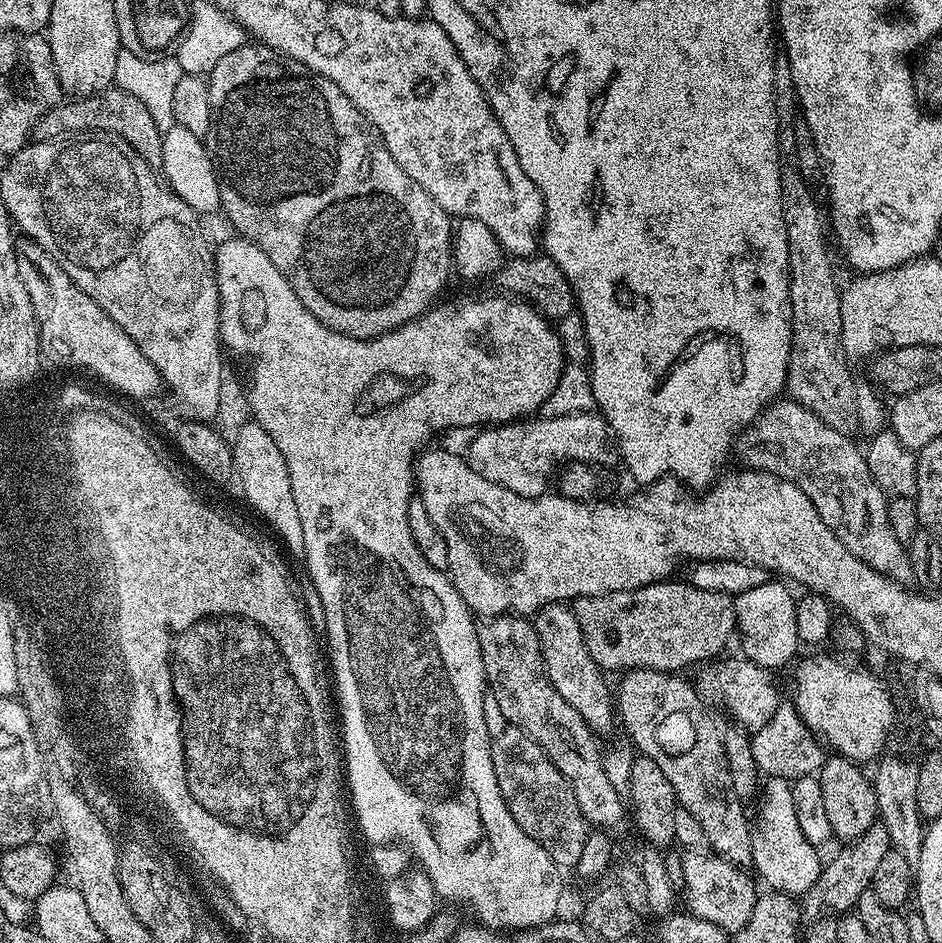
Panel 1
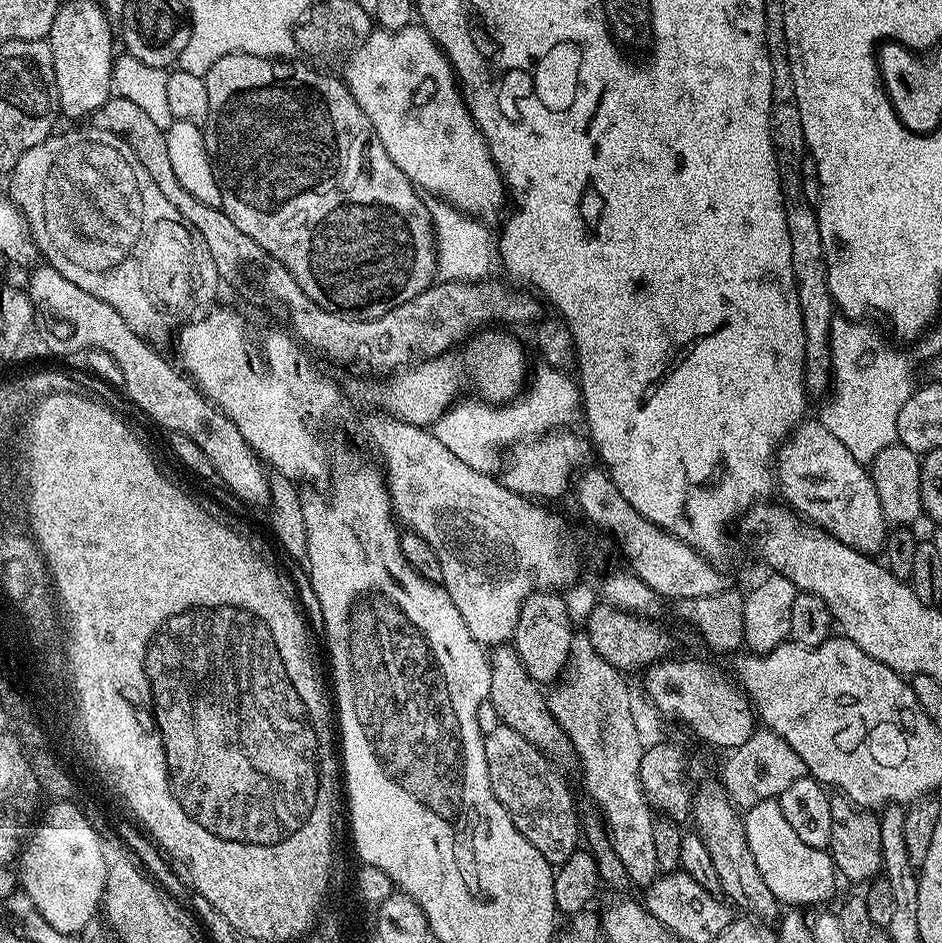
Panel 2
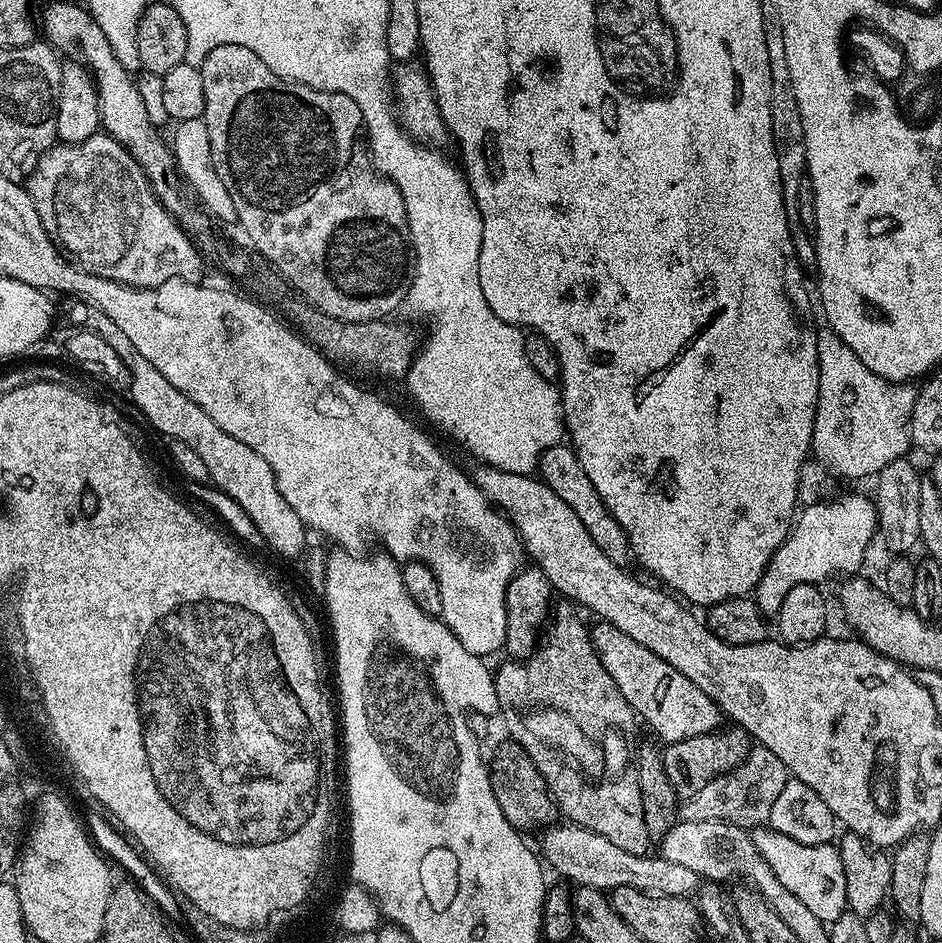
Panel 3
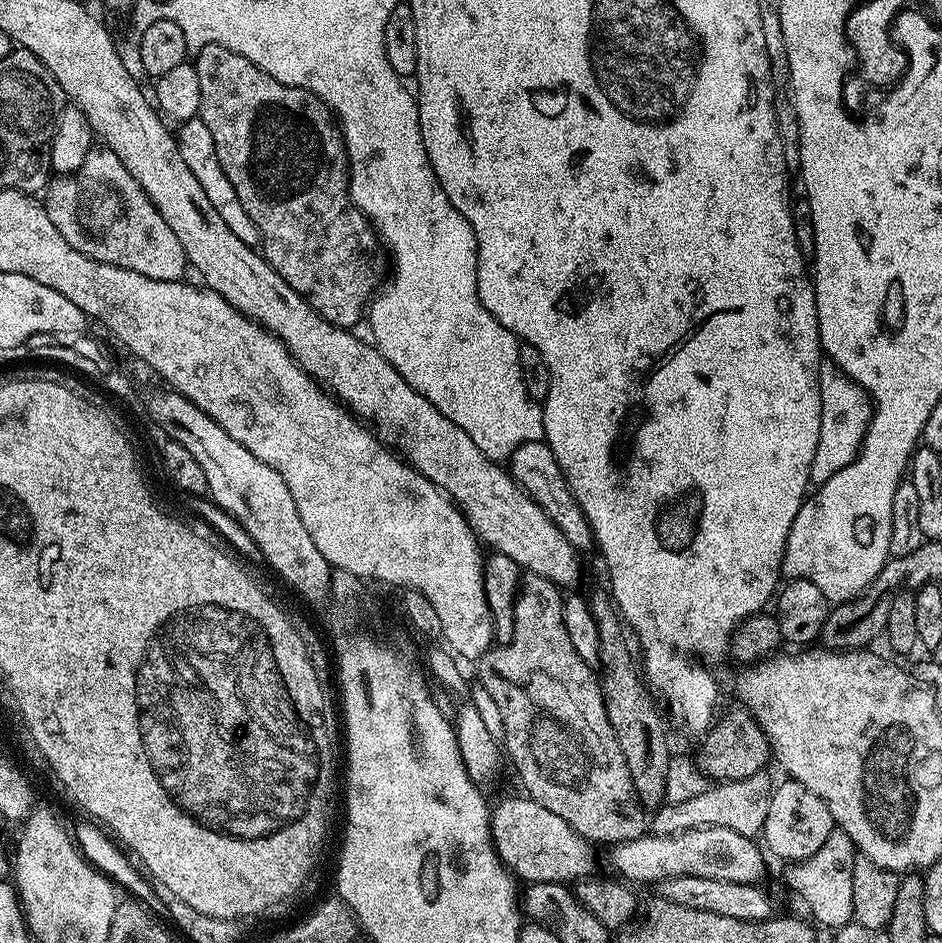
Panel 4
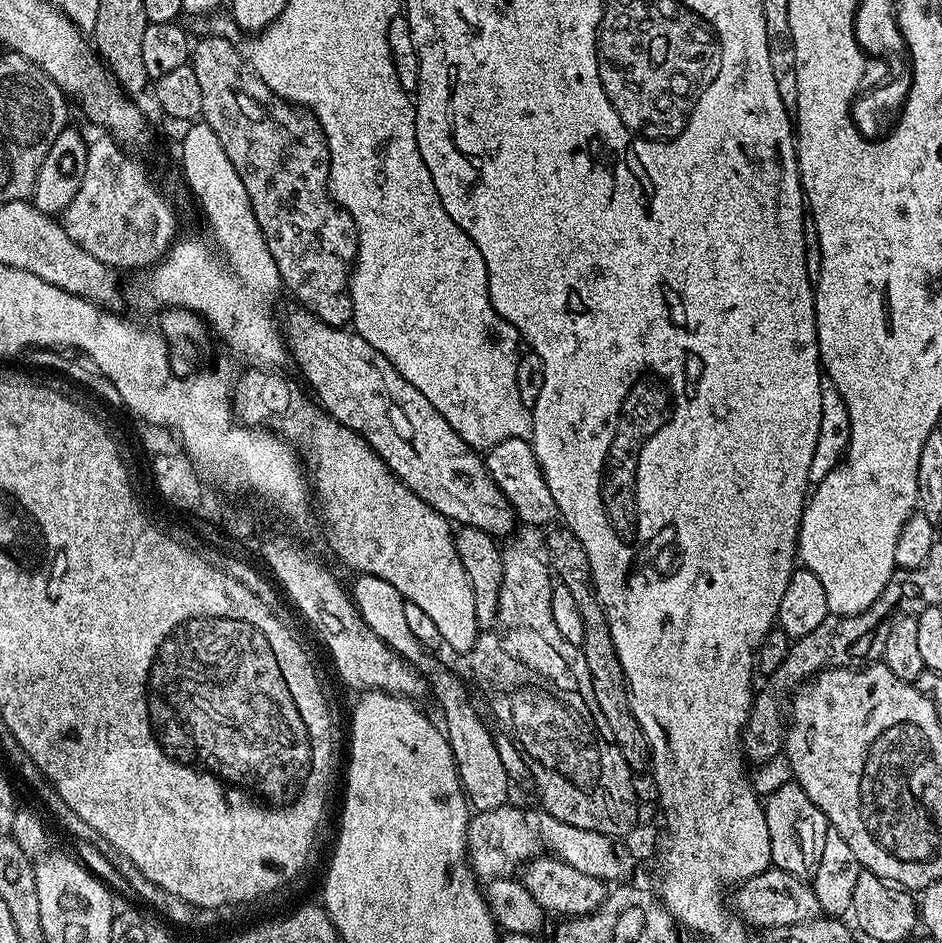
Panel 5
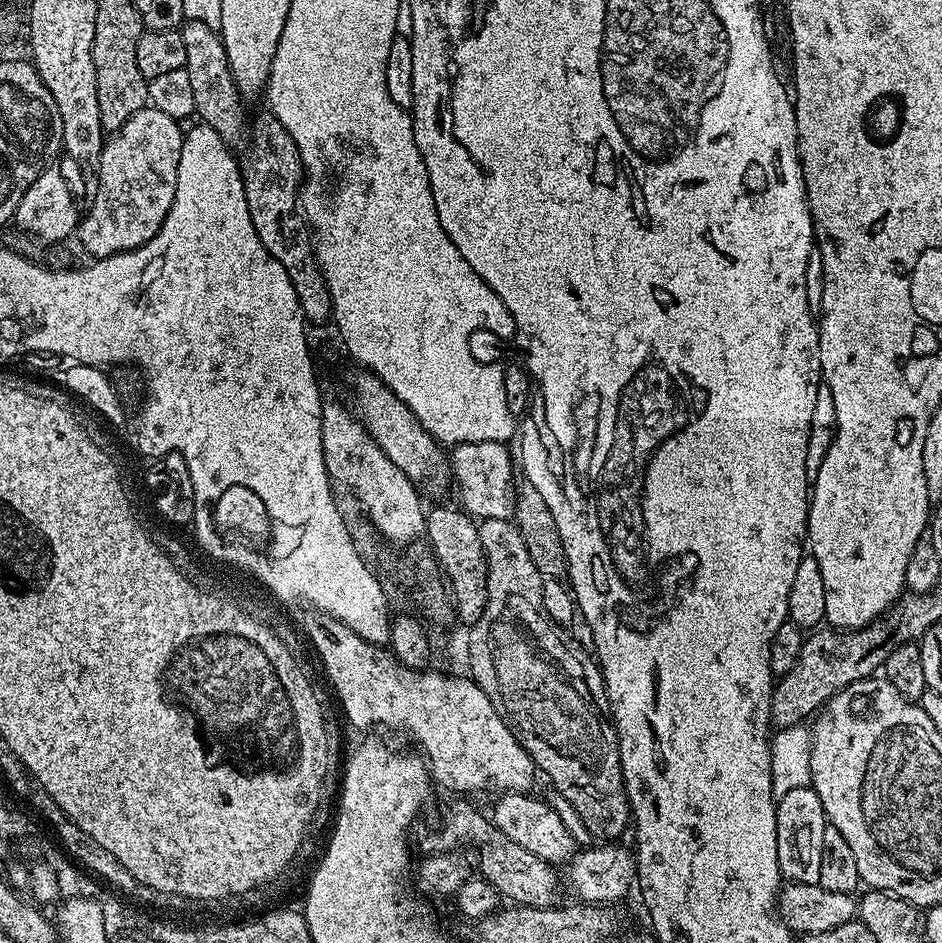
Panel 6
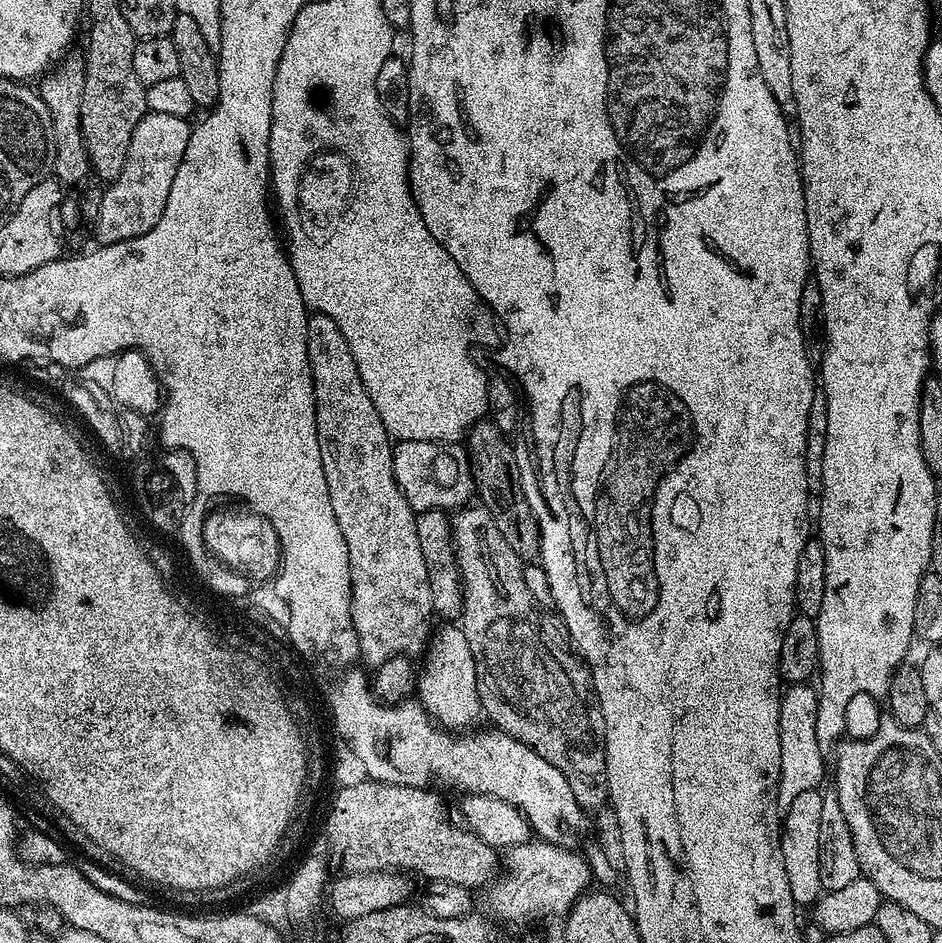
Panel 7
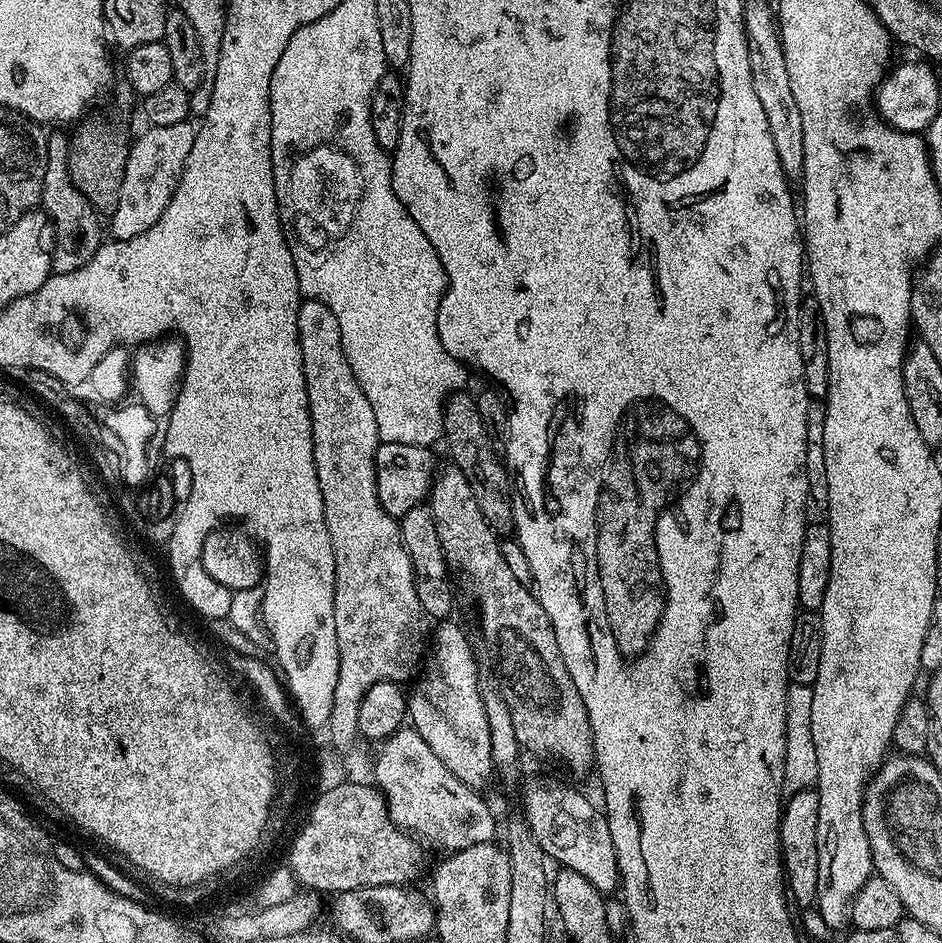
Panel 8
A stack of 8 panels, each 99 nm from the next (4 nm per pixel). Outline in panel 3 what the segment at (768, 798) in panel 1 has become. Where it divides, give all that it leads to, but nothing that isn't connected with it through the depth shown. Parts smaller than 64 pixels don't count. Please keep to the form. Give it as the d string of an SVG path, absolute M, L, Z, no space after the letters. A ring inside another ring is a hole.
M757 827L751 833L754 846L773 870L777 880L782 882L791 894L799 899L821 920L825 926L831 926L846 911L846 873L842 871L842 858L839 847L830 844L803 844L786 838L786 834L773 832L771 827Z

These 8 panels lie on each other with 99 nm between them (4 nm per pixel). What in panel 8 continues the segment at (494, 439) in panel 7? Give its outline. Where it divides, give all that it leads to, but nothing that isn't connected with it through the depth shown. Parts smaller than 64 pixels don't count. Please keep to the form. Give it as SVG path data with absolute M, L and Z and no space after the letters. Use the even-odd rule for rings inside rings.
M453 394L444 401L444 435L443 443L448 443L448 452L452 455L451 463L462 474L466 474L466 482L470 490L474 490L474 502L478 502L478 510L486 518L492 531L497 534L511 533L514 528L514 504L508 501L508 491L513 491L514 484L510 479L509 469L505 461L496 457L493 437L482 426L482 418L478 415L476 401L471 395Z

